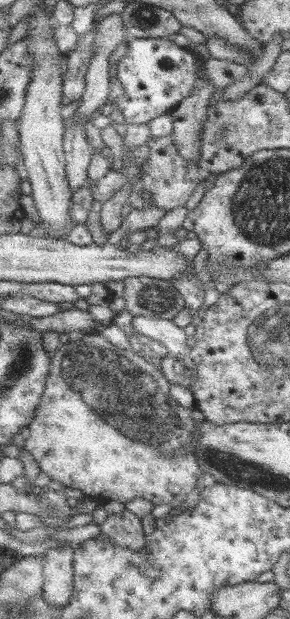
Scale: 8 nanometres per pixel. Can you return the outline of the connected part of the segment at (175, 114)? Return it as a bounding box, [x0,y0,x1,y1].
[168,79,214,161]

